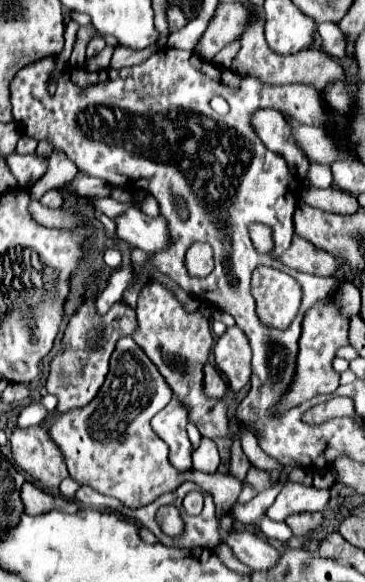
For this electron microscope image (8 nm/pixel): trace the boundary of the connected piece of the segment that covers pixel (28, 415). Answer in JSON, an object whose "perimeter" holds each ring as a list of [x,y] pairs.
{"perimeter":[[[33,401],[29,405],[25,405],[19,413],[19,419],[17,419],[17,425],[19,427],[31,427],[35,425],[37,421],[41,421],[41,417],[47,413],[47,409],[43,407],[41,401]]]}

